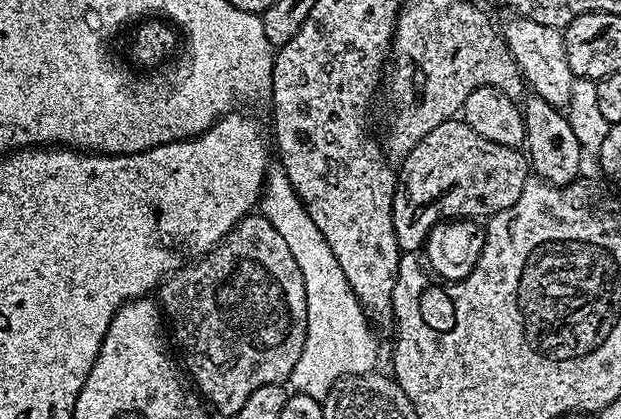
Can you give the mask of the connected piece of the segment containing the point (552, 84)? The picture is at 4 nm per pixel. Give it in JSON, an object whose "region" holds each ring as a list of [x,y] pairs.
{"region":[[[513,16],[510,19],[510,22],[506,26],[503,26],[503,37],[505,43],[509,45],[509,51],[515,60],[515,64],[521,70],[521,75],[525,77],[526,87],[536,97],[547,100],[547,104],[558,108],[568,107],[571,100],[571,88],[575,79],[571,72],[571,64],[567,64],[567,48],[565,47],[564,33],[555,26],[535,24],[535,20],[531,20],[530,18]]]}

